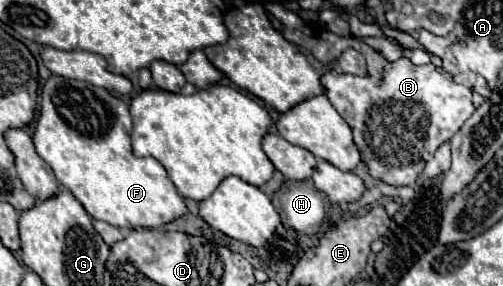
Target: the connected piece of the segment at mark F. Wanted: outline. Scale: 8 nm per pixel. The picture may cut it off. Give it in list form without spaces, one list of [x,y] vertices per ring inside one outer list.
[[[54,75],[40,91],[40,117],[32,137],[36,151],[52,167],[62,187],[66,187],[94,219],[106,221],[120,229],[156,229],[184,217],[188,213],[186,203],[178,195],[166,169],[154,157],[136,157],[132,153],[130,133],[132,117],[128,105],[116,95],[110,97],[110,93],[102,87]]]

